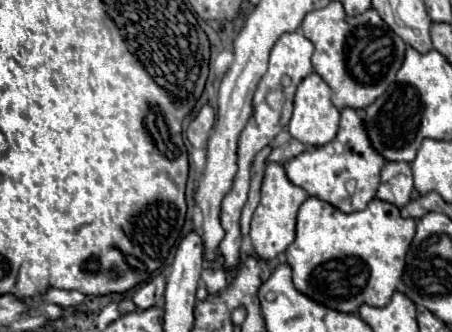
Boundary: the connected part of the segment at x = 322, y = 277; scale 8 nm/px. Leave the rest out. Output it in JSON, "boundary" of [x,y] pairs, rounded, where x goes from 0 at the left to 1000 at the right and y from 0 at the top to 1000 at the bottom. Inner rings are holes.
{"boundary":[[[681,593],[659,636],[655,720],[628,756],[655,870],[757,943],[788,943],[801,907],[850,925],[889,840],[916,684],[916,660],[894,660],[881,623],[841,599],[823,599],[805,636],[757,642],[721,605]]]}

